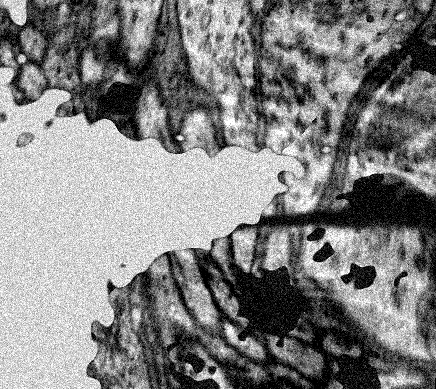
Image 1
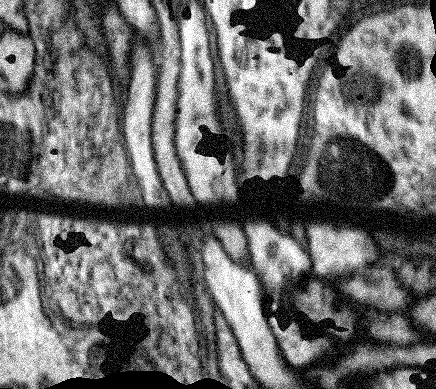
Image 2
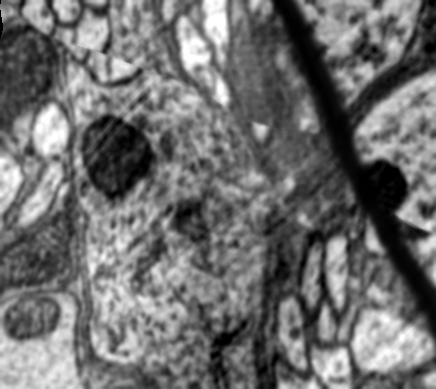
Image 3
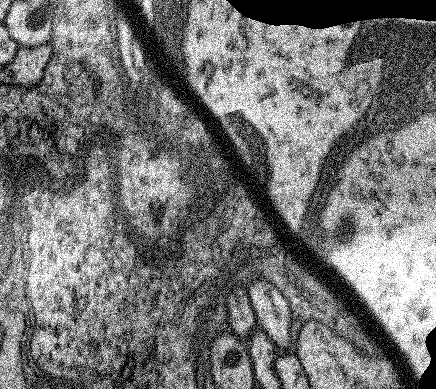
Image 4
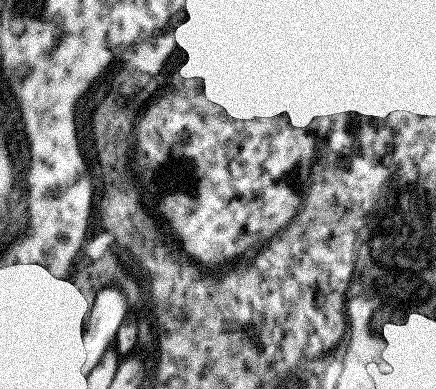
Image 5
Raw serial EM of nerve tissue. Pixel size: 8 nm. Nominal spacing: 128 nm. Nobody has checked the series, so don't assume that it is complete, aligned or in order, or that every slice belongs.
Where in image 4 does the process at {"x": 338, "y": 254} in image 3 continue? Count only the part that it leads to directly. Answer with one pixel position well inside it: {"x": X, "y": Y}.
{"x": 274, "y": 311}

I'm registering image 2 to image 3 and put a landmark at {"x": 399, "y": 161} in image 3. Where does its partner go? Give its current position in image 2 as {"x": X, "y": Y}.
{"x": 375, "y": 148}

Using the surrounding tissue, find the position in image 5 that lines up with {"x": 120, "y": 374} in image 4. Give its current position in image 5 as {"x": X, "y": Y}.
{"x": 259, "y": 353}

